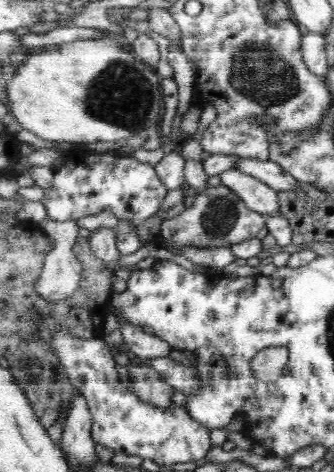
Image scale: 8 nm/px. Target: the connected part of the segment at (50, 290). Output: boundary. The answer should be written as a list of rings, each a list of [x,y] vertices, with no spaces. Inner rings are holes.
[[[48,218],[40,222],[40,227],[42,232],[49,236],[54,246],[45,259],[42,271],[35,280],[34,288],[44,300],[54,303],[72,296],[79,288],[82,268],[80,261],[74,255],[73,247],[79,237],[80,227],[76,221],[54,221]]]

